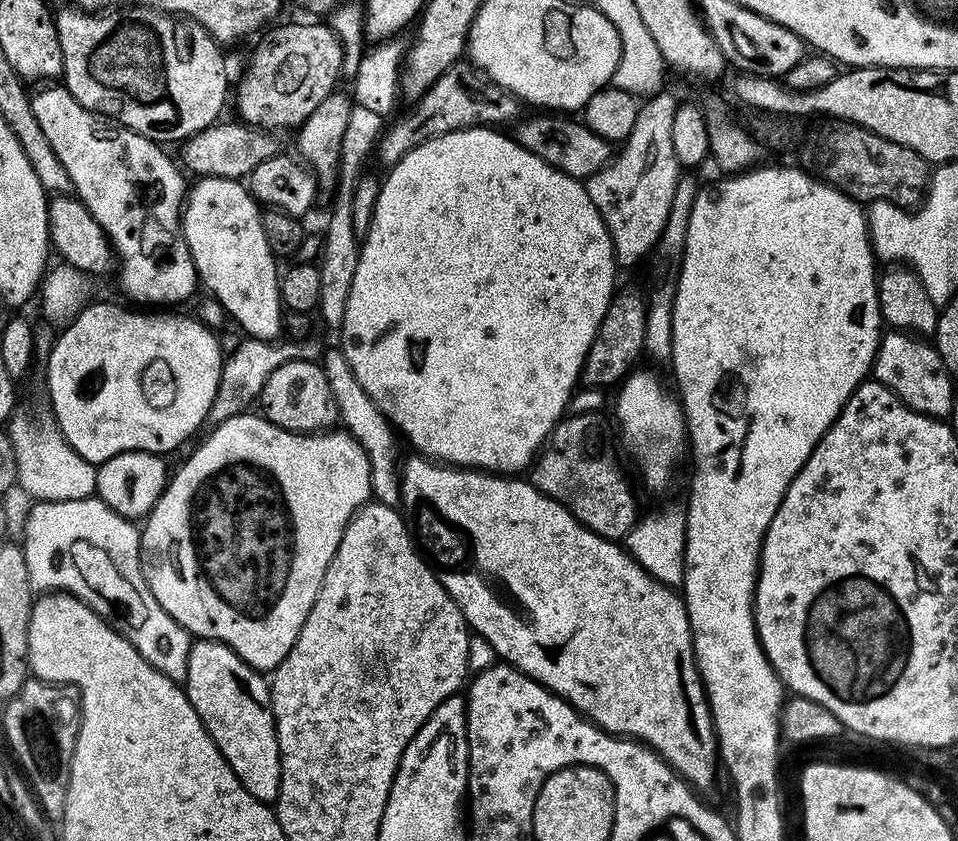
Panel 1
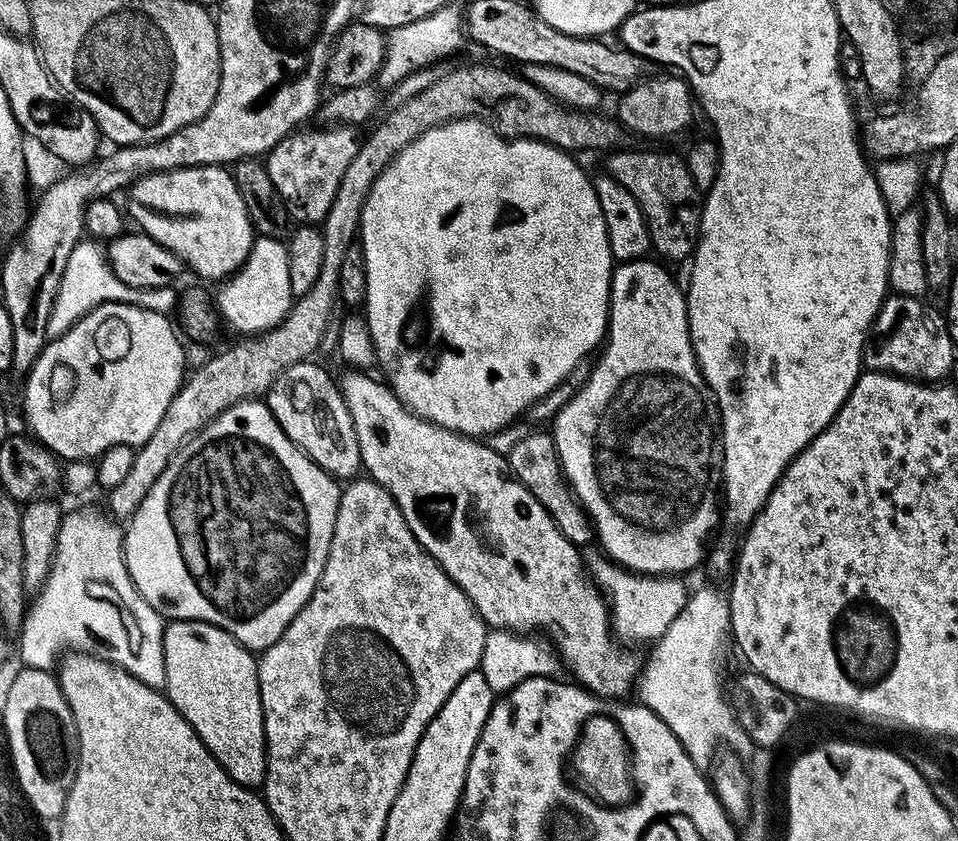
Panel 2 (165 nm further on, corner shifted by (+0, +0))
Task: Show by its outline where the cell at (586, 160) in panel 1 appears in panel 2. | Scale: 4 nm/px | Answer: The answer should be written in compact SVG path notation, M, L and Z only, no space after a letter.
M616 150L611 153L612 156L608 160L608 168L606 168L607 175L611 176L613 180L616 180L623 186L623 188L632 195L634 202L638 202L638 206L644 211L648 218L648 233L652 239L651 251L655 253L661 261L669 262L668 260L684 260L687 261L691 257L692 253L696 251L696 243L700 237L700 223L702 222L702 210L704 209L704 201L702 194L698 190L698 186L694 186L694 178L690 178L690 170L686 166L684 156L678 154L675 156L672 152L620 152L624 150Z

